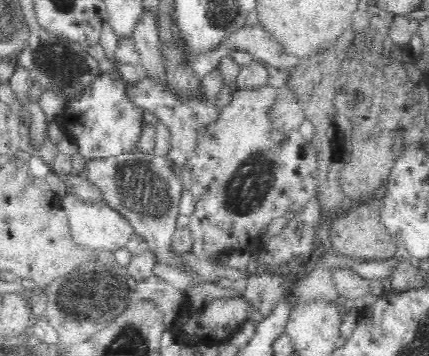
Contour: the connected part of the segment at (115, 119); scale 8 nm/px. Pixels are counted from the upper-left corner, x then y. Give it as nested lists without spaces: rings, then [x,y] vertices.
[[[103,73],[93,86],[77,98],[65,103],[64,114],[67,116],[65,126],[69,130],[73,145],[85,158],[100,156],[101,158],[128,155],[137,149],[136,144],[141,135],[143,108],[135,106],[125,92],[122,75]]]

